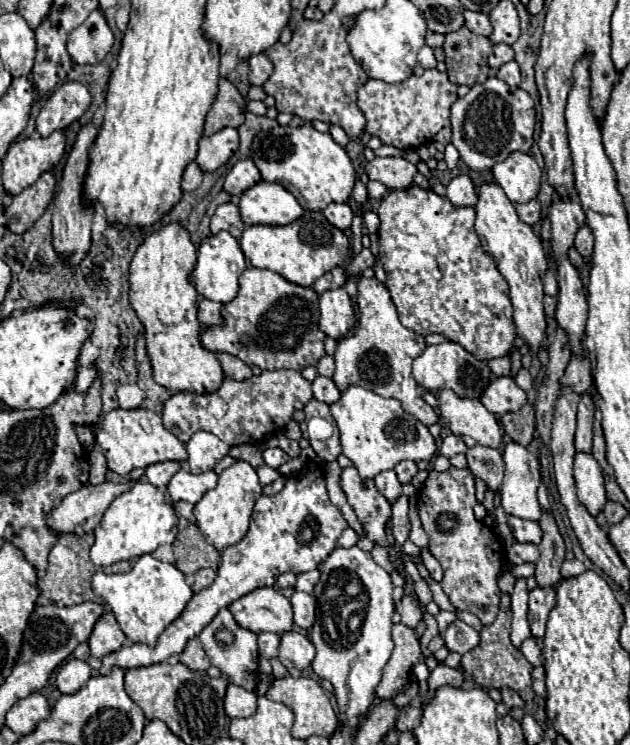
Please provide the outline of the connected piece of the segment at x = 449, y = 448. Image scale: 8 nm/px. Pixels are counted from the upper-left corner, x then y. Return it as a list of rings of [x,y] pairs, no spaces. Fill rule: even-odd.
[[[454,434],[446,436],[446,438],[442,440],[442,446],[440,446],[440,454],[446,456],[446,458],[452,458],[452,456],[456,456],[456,454],[460,454],[460,452],[466,452],[466,450],[468,450],[468,448],[464,446],[464,442],[462,442],[458,436],[454,436]]]

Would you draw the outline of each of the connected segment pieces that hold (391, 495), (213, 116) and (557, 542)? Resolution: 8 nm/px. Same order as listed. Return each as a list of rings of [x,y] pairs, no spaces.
[[[384,470],[384,472],[380,472],[380,474],[374,478],[374,482],[376,482],[378,492],[380,492],[390,504],[394,504],[394,502],[402,496],[402,484],[398,482],[394,470]]]
[[[222,78],[218,96],[206,116],[204,134],[212,136],[214,132],[218,132],[226,126],[238,128],[244,122],[244,114],[246,114],[246,100],[240,96],[240,92],[236,90],[236,86],[232,82]]]
[[[542,512],[540,528],[544,532],[540,542],[540,560],[536,562],[536,582],[540,588],[556,588],[556,584],[562,580],[560,566],[564,562],[566,546],[558,532],[558,526],[554,522],[554,516],[550,512]]]

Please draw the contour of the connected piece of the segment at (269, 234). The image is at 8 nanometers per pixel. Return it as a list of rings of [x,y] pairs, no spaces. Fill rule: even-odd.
[[[304,212],[288,226],[248,226],[240,238],[240,248],[254,268],[272,270],[298,286],[312,286],[334,266],[346,266],[350,258],[350,240],[322,212]]]

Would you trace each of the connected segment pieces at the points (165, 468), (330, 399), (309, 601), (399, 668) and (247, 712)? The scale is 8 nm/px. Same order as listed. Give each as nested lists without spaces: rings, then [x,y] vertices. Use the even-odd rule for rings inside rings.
[[[158,462],[158,464],[152,464],[146,468],[146,480],[150,484],[154,484],[156,488],[164,490],[164,486],[170,482],[170,478],[182,470],[182,464],[180,462]]]
[[[318,376],[312,382],[312,394],[318,402],[326,402],[326,404],[334,404],[340,400],[340,390],[330,378],[324,378],[324,376]]]
[[[294,592],[290,602],[294,610],[294,624],[308,630],[314,624],[314,610],[316,610],[314,596],[304,594],[304,592]]]
[[[394,624],[392,640],[394,640],[394,652],[384,666],[382,682],[376,688],[378,698],[396,696],[408,684],[408,676],[410,676],[412,666],[416,662],[424,660],[422,650],[420,650],[420,642],[418,642],[412,628],[408,628],[404,624]]]
[[[230,684],[224,698],[224,710],[230,718],[248,718],[256,712],[256,694]]]

